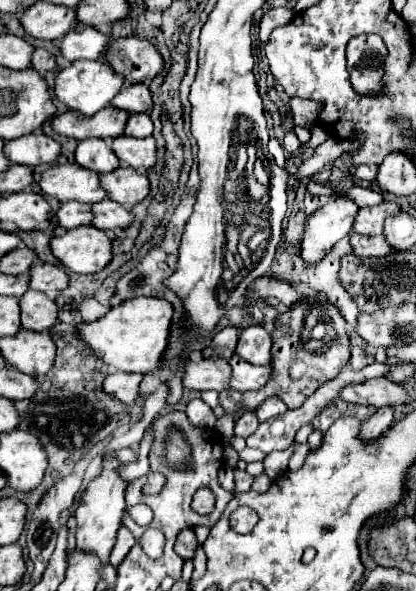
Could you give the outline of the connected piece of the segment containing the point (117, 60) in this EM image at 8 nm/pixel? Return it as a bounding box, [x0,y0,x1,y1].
[104,36,164,84]

